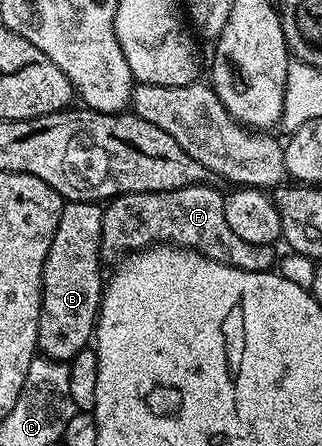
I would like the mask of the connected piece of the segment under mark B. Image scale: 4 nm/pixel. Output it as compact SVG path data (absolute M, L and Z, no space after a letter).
M64 201L61 220L57 220L57 232L53 232L53 244L49 244L49 256L45 256L43 269L37 350L44 358L68 363L77 352L88 349L92 341L105 285L105 274L99 271L103 262L102 223L103 206L100 203Z

